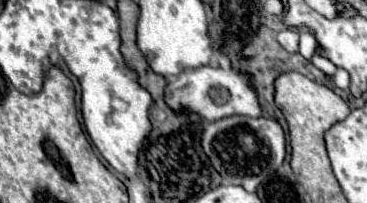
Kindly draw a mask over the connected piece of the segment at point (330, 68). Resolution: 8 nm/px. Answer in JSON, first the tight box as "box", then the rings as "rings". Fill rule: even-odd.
{"box":[311,55,337,77],"rings":[[[313,55],[311,63],[313,63],[319,71],[323,71],[327,77],[333,77],[333,75],[335,75],[335,71],[337,71],[337,67],[335,67],[329,59],[325,59],[325,57],[321,57],[321,55]]]}

